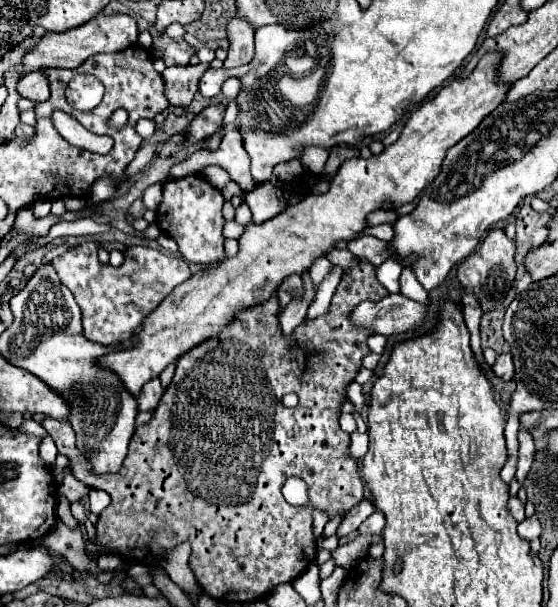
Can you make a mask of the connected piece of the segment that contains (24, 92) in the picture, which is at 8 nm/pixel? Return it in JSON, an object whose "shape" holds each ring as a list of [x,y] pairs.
{"shape":[[[29,73],[17,83],[17,93],[23,99],[31,99],[31,101],[41,103],[41,101],[49,99],[49,83],[45,81],[43,73]]]}

